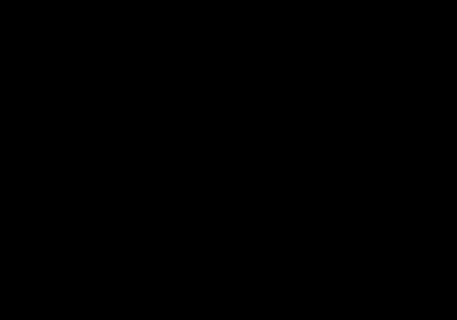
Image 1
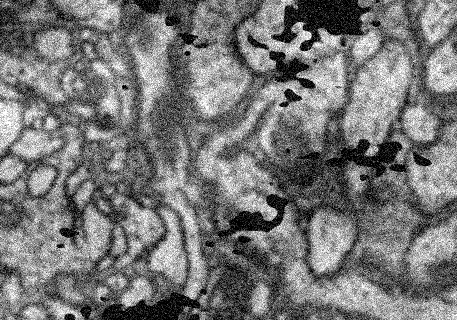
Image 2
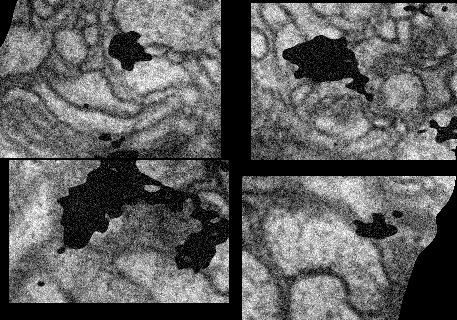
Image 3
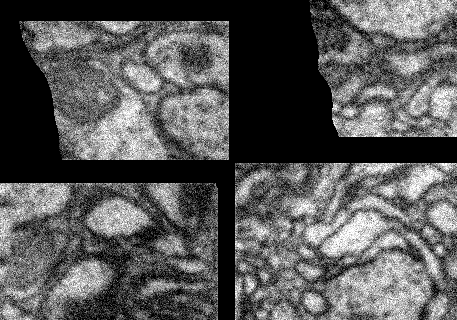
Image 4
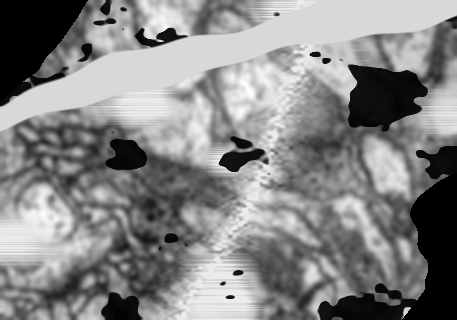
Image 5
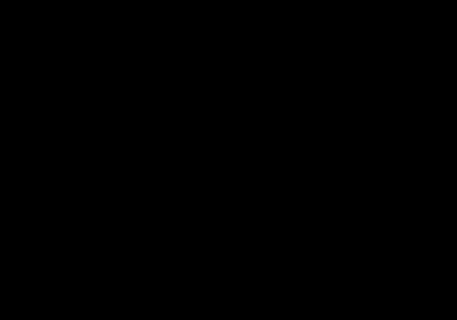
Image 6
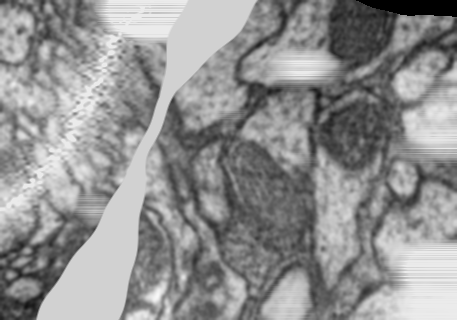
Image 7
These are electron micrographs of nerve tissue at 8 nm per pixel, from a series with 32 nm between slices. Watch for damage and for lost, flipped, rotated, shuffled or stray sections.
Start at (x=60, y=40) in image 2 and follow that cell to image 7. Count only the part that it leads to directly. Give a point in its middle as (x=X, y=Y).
(x=10, y=29)

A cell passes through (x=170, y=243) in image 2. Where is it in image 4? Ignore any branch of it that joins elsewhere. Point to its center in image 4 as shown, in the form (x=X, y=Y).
(x=412, y=183)

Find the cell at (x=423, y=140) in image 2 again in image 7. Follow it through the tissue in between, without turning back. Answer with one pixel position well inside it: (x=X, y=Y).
(x=404, y=179)

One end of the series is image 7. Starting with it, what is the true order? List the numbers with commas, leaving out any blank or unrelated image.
7, 5, 4, 3, 2

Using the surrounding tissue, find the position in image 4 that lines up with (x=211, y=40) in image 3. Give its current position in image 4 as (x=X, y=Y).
(x=326, y=293)

